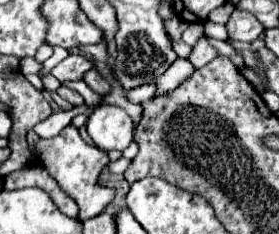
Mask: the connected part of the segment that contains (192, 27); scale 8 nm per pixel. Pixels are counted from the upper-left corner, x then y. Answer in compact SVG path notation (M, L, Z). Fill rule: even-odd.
M201 22L190 23L189 27L182 34L181 40L190 46L194 46L204 32L204 26Z

